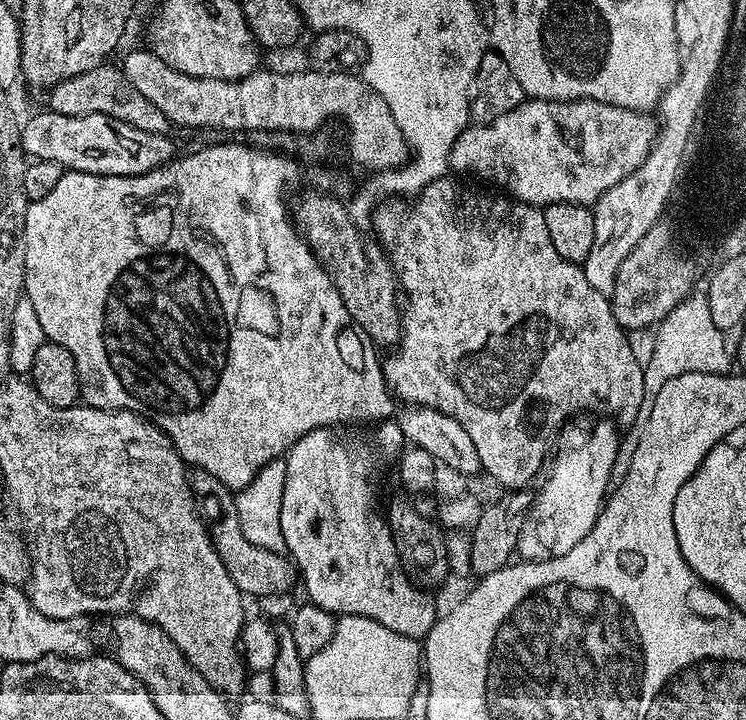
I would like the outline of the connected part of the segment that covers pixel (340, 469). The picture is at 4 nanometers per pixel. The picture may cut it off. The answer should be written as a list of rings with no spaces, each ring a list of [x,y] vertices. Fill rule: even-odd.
[[[379,421],[373,426],[358,426],[356,430],[315,428],[306,433],[288,450],[286,483],[282,494],[282,534],[285,551],[296,565],[307,599],[335,615],[368,617],[391,631],[410,639],[423,641],[438,619],[436,604],[427,591],[421,590],[401,566],[387,517],[378,504],[373,480],[379,478],[386,462],[392,463],[406,446],[399,421]]]

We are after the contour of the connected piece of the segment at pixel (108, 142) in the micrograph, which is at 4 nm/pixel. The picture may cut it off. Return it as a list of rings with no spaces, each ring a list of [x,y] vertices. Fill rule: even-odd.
[[[43,110],[20,128],[19,145],[25,157],[32,160],[58,162],[69,172],[85,172],[95,176],[141,176],[160,168],[173,159],[171,135],[138,130],[118,118],[106,114],[58,114]]]

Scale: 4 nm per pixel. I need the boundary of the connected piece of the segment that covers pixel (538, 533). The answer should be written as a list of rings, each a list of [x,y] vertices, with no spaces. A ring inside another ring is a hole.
[[[600,418],[597,421],[592,428],[592,436],[586,437],[577,448],[562,453],[553,462],[552,473],[544,489],[535,493],[516,543],[521,561],[549,560],[566,554],[566,550],[578,546],[578,542],[590,534],[600,516],[600,509],[606,503],[606,493],[613,483],[612,471],[620,440],[618,434],[616,436],[617,425],[611,419]]]

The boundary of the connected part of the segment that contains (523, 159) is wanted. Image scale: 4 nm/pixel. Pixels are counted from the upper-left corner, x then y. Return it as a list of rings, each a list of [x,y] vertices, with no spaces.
[[[528,98],[514,110],[489,119],[487,124],[476,124],[465,128],[462,134],[458,134],[458,138],[448,155],[448,162],[453,173],[469,172],[472,176],[485,176],[486,179],[493,180],[500,187],[497,189],[507,190],[515,199],[527,204],[537,206],[546,204],[587,204],[592,206],[595,205],[598,198],[602,198],[602,194],[606,194],[606,190],[610,190],[610,186],[618,186],[618,182],[622,182],[622,178],[634,174],[634,170],[638,170],[638,166],[642,166],[642,162],[650,154],[658,135],[658,124],[653,117],[652,121],[648,116],[651,115],[644,110],[610,106],[606,102],[594,102],[593,100],[534,100]]]

